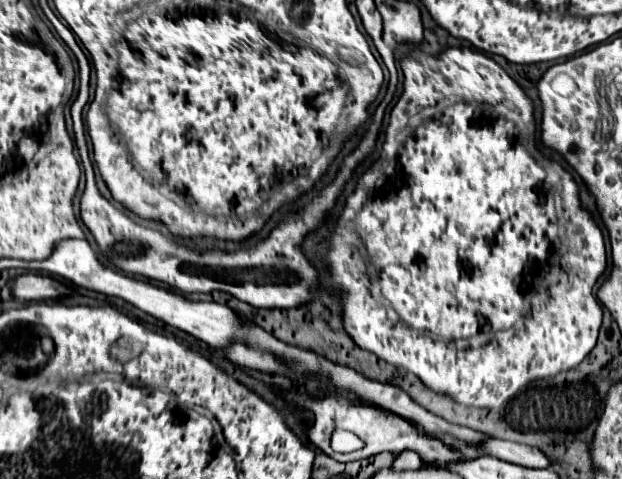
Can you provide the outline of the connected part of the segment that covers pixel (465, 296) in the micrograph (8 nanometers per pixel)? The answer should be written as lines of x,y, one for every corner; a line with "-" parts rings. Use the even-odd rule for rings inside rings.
414,47
414,49
412,49
412,55
408,55
408,57
406,57
406,59
402,59
402,69
404,69
404,87
406,87
406,89
404,89
404,95
402,95
402,97
400,97
400,103
396,103
396,107
394,107
394,109
392,109
392,117
390,117
390,119
389,119
389,124
388,124
388,126
387,126
387,128
388,128
388,133
402,133
402,131
404,131
404,129
406,129
406,131
408,131
408,141
406,141
406,143
404,143
404,145
402,145
402,157
398,157
398,161
396,161
396,163
390,163
390,165
388,165
388,167
386,167
386,175
388,175
388,185
386,185
386,187
384,187
384,189
382,189
382,191
380,191
380,193
374,193
374,195
372,195
372,197
370,197
370,199
368,199
368,198
367,198
367,196
366,196
366,195
365,195
365,196
364,196
364,195
362,195
362,194
357,194
357,196
356,196
356,195
353,195
353,196
352,196
352,199
351,199
351,201
346,201
346,207
344,207
344,211
342,211
342,217
340,217
340,219
338,219
338,231
336,231
336,235
334,235
334,239
332,239
332,241
328,241
328,243
324,243
324,245
320,245
320,251
322,251
322,253
324,253
324,257
326,257
326,259
328,259
328,263
330,263
330,273
332,273
332,279
334,279
334,283
336,283
336,287
338,287
338,289
340,289
340,303
342,303
342,309
344,309
344,327
346,327
346,331
348,331
348,335
350,335
350,337
352,337
352,339
354,339
354,343
356,343
356,345
358,345
358,347
362,347
362,349
366,349
366,351
372,351
372,353
374,353
374,355
378,355
378,357
380,357
380,359
384,359
384,361
388,361
388,363
392,363
392,365
396,365
396,367
402,367
402,369
406,369
406,371
410,371
410,373
414,373
414,375
416,375
416,377
420,377
420,379
422,379
422,383
424,383
424,385
428,385
428,387
430,387
430,389
434,389
434,391
438,391
438,393
444,393
444,395
448,395
448,397
452,397
452,399
454,399
454,401
456,401
456,403
460,403
460,405
466,405
466,407
486,407
486,409
494,409
494,407
504,407
504,405
506,405
506,403
508,403
508,401
510,401
510,399
512,399
512,397
514,397
514,395
516,395
516,393
520,393
520,391
522,391
522,389
524,389
524,387
526,387
526,385
528,385
528,383
530,383
530,381
534,381
534,379
538,379
538,377
546,377
546,375
556,375
556,373
558,373
558,371
566,371
566,369
572,369
572,367
576,367
576,365
578,365
578,363
582,363
582,359
584,359
584,357
586,357
586,355
588,355
588,353
590,353
590,351
592,351
592,347
594,347
594,345
596,345
596,339
598,339
598,329
600,329
600,323
602,323
602,305
600,305
600,303
598,303
598,299
596,299
596,293
594,293
594,285
596,285
596,281
598,281
598,277
600,277
600,275
602,275
602,271
604,271
604,265
606,265
606,255
604,255
604,245
602,245
602,231
600,231
600,229
598,229
598,225
596,225
596,223
594,223
594,221
590,221
590,219
592,219
592,217
590,217
590,213
586,213
586,211
584,211
584,209
582,209
582,207
580,207
580,201
578,201
578,187
576,187
576,183
574,183
574,181
572,181
572,177
570,177
570,175
568,175
568,171
564,171
564,169
562,169
562,173
560,173
560,187
558,187
558,195
560,195
560,201
562,201
562,209
564,209
564,217
566,217
566,219
568,219
568,221
570,221
570,225
572,225
572,227
568,227
568,251
566,251
566,255
568,255
568,259
566,259
566,257
564,257
564,255
562,255
562,261
560,261
560,265
562,265
562,273
564,273
564,267
566,267
566,277
568,277
568,279
566,279
566,285
564,285
564,283
558,283
558,285
552,285
552,287
550,287
550,293
548,293
548,299
546,299
546,301
544,301
544,303
542,303
542,309
540,309
540,313
538,313
538,315
534,315
534,317
532,317
532,321
530,321
530,325
524,325
524,321
528,321
528,319
526,319
526,313
528,313
528,311
530,311
530,301
526,301
526,299
524,299
524,287
526,287
526,273
528,273
528,271
530,271
530,269
532,269
532,267
540,267
540,265
542,265
542,263
546,263
546,259
548,259
548,257
550,257
550,241
548,241
548,235
546,235
546,231
548,231
548,229
550,229
550,225
552,225
552,221
554,221
554,197
546,197
546,195
544,195
544,193
542,193
542,183
544,183
544,177
546,177
546,171
544,171
544,169
542,169
542,167
540,167
540,165
538,165
538,163
536,163
536,161
534,161
534,159
532,159
532,157
530,157
530,153
528,153
528,151
526,151
526,147
524,147
524,145
522,145
522,143
520,143
520,141
518,141
518,137
520,137
520,127
518,127
518,125
516,125
516,123
514,123
514,121
508,121
508,119
504,119
504,117
500,117
500,115
498,115
498,113
496,113
496,115
494,115
494,109
492,109
492,107
490,107
490,105
496,105
496,103
502,103
502,105
506,105
506,107
508,107
508,109
512,109
512,111
516,111
516,113
518,113
518,115
520,115
520,117
524,117
524,119
532,119
532,101
530,101
530,99
528,99
528,97
526,97
526,95
524,95
524,91
522,91
522,89
520,89
520,85
518,85
518,83
516,83
516,81
514,81
514,79
512,79
512,77
510,77
510,75
508,75
508,73
506,73
506,71
504,71
504,69
502,69
502,67
500,67
500,65
498,65
498,63
496,63
496,61
494,61
494,59
490,59
490,57
488,57
488,55
484,55
484,53
480,53
480,51
472,51
472,49
466,49
466,47
462,47
462,49
460,49
460,47
452,47
452,49
446,49
446,51
444,51
444,53
440,53
440,55
438,55
438,57
432,57
432,55
426,55
426,53
424,53
424,51
422,51
422,49
418,49
418,47
-
416,118
418,118
418,119
419,119
419,118
424,118
424,119
426,119
426,120
427,120
427,123
426,123
426,125
420,125
420,127
412,127
412,125
413,125
413,124
411,124
411,121
412,121
412,122
413,122
413,121
414,121
414,120
415,120
415,119
416,119
-
482,327
488,327
488,329
490,329
490,327
492,327
492,329
494,329
494,331
508,331
508,329
512,329
512,327
514,327
514,335
512,335
512,337
510,337
510,339
508,339
508,341
502,341
502,343
498,343
498,341
496,341
496,339
494,339
494,341
490,341
490,343
488,343
488,345
482,345
482,347
476,347
476,345
472,345
472,343
470,343
470,341
468,341
468,337
472,337
472,335
476,335
476,333
478,333
478,331
480,331
480,329
482,329

